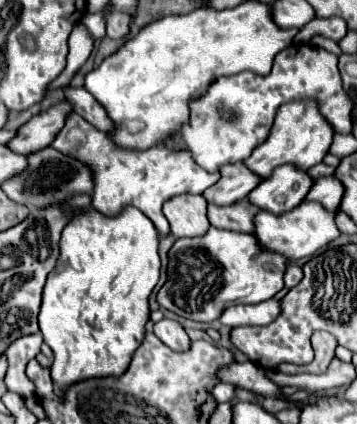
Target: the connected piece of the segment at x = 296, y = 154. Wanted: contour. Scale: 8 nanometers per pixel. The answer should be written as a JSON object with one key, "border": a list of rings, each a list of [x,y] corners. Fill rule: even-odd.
{"border":[[[314,100],[288,102],[282,106],[282,110],[278,110],[274,126],[272,126],[266,142],[256,146],[250,154],[250,158],[244,160],[244,164],[260,178],[268,178],[274,172],[274,168],[278,168],[282,164],[292,164],[298,170],[308,170],[322,162],[322,158],[326,156],[326,152],[330,148],[332,134],[334,132],[330,128],[330,124],[322,118],[322,114],[318,112],[318,104]]]}

